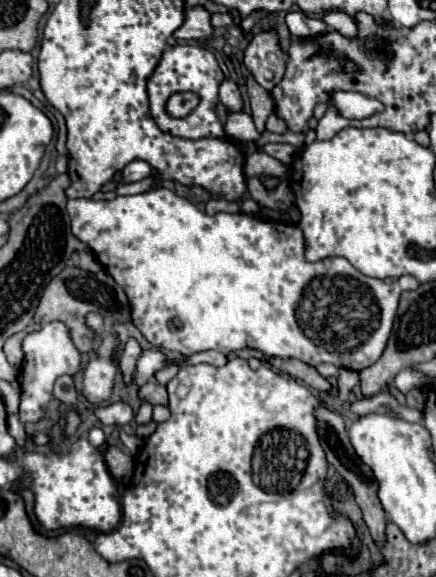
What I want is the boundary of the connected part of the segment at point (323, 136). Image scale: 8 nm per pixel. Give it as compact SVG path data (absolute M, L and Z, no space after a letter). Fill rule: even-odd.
M329 107L325 115L319 120L316 128L317 140L329 140L342 128L347 127L347 119L342 117L335 107Z

